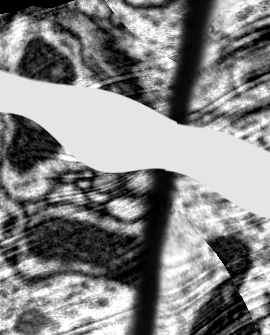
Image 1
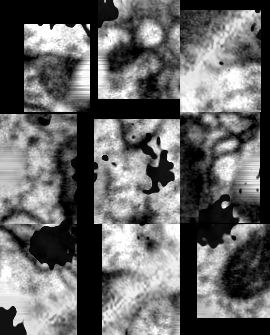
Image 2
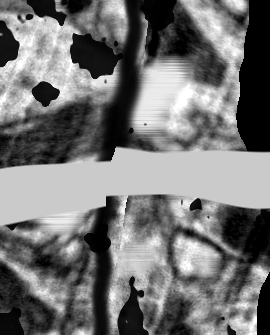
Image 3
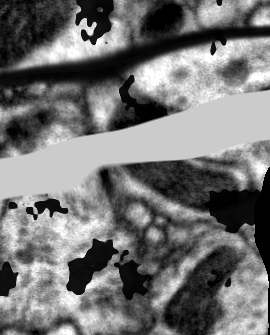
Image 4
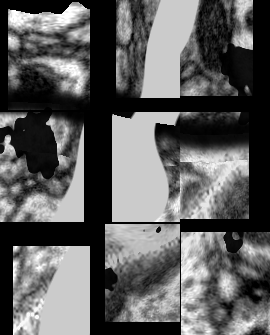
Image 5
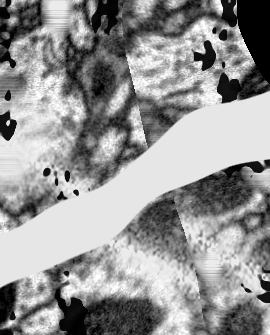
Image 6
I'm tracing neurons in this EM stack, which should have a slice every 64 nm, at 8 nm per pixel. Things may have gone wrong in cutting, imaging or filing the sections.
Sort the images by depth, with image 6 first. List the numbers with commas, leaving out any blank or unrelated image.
6, 5, 3, 4, 1, 2

